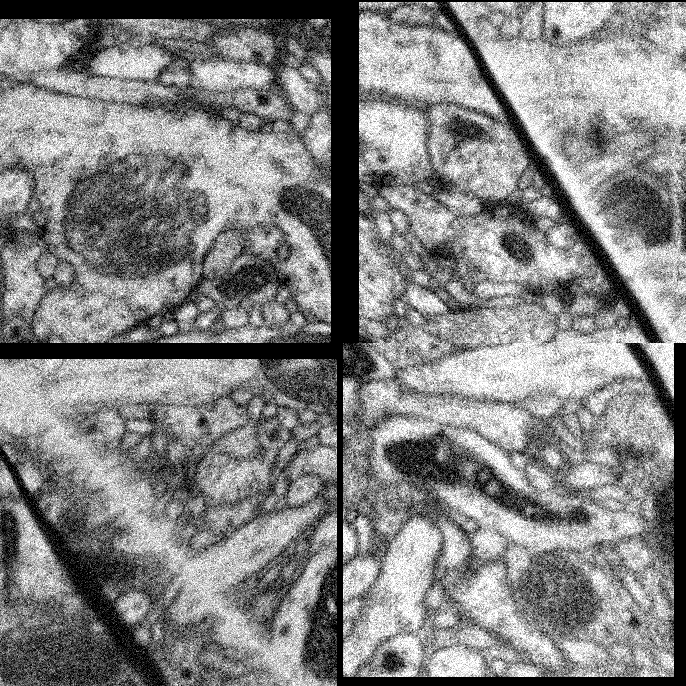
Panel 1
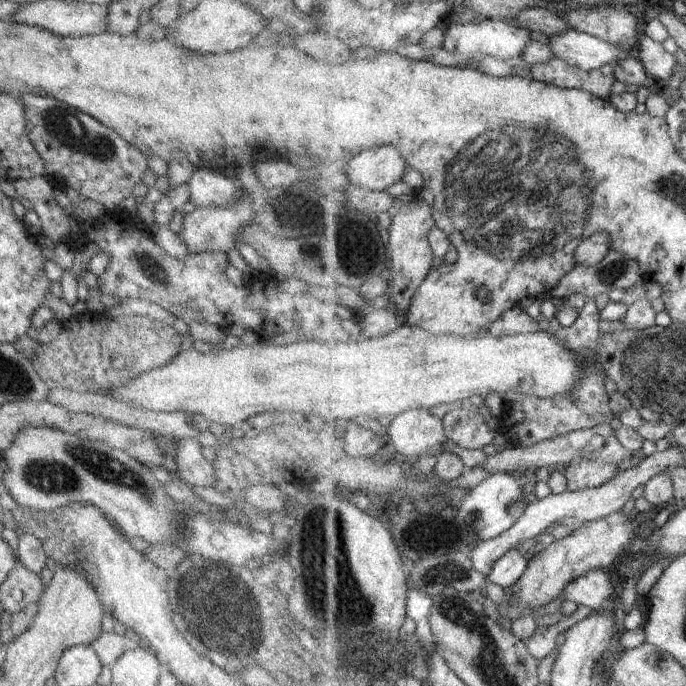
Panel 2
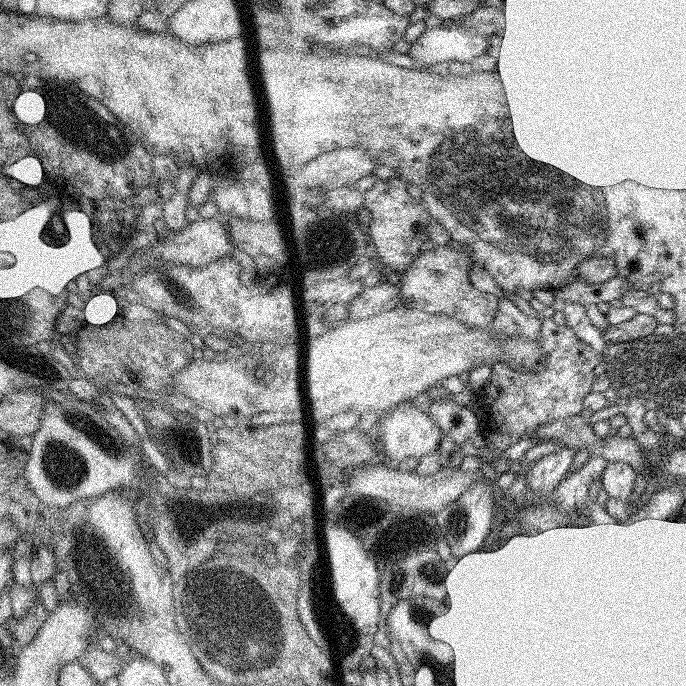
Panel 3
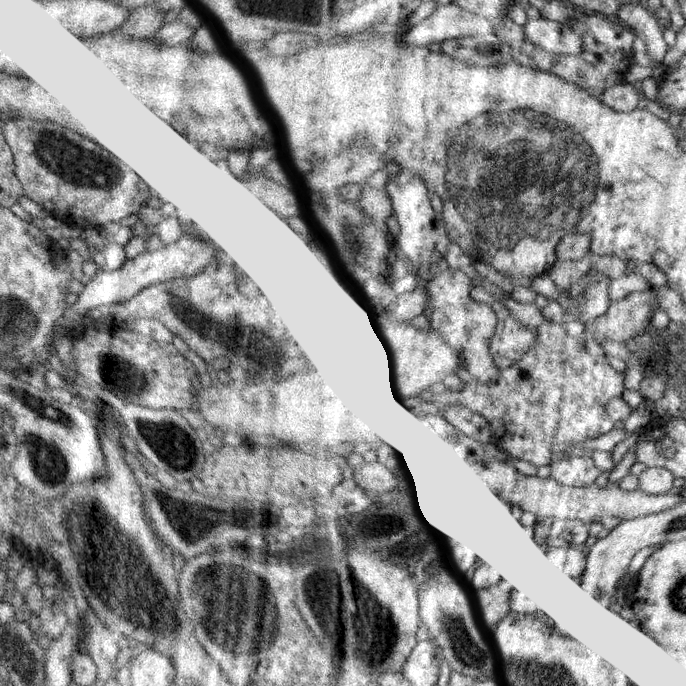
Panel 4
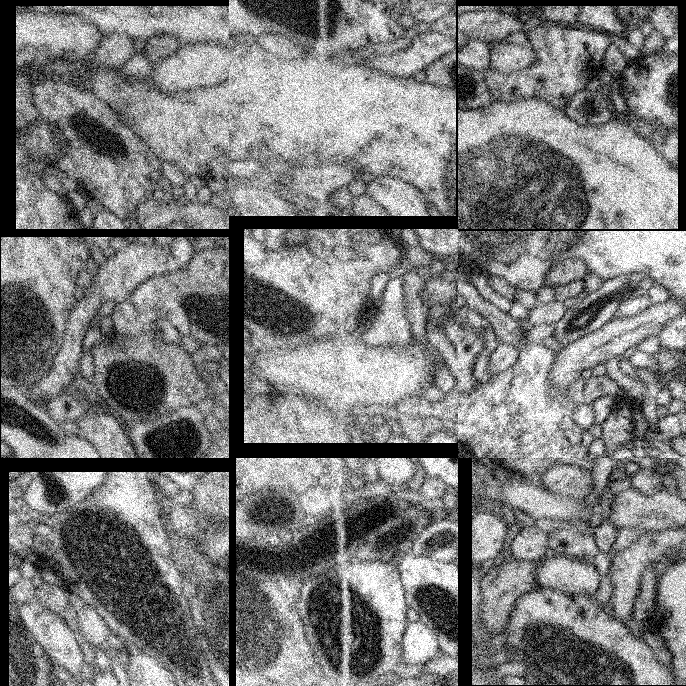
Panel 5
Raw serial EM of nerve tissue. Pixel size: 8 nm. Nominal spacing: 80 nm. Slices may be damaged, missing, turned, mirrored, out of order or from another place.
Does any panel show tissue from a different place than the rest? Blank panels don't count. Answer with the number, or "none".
none

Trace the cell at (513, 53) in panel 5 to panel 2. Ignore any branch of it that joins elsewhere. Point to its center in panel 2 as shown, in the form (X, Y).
(587, 52)

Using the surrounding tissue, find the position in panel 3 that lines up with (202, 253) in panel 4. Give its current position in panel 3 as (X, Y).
(210, 247)

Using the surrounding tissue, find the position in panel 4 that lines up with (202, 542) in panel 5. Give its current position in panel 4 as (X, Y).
(195, 528)

